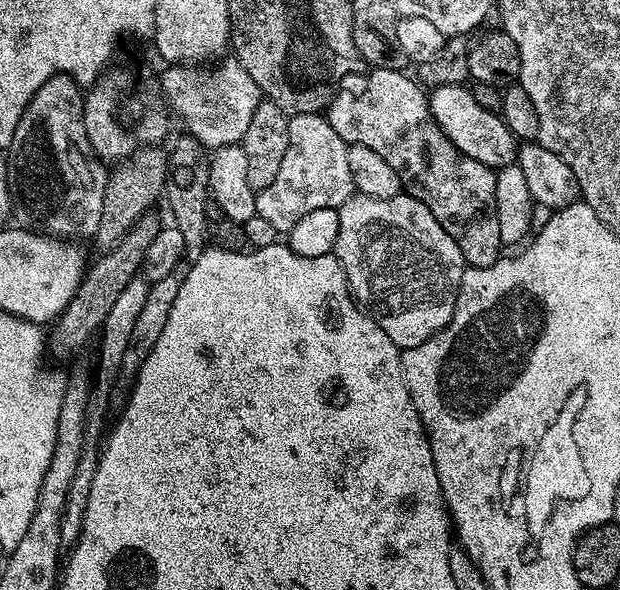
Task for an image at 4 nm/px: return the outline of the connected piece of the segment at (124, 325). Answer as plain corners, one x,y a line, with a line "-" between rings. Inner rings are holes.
138,276
123,288
122,294
116,298
111,312
107,312
107,320
101,326
99,339
101,347
97,350
97,362
95,361
95,381
91,400
87,404
87,420
85,421
85,447
83,458
79,460
79,468
75,472
75,480
71,480
71,488
65,505
65,515
61,521
61,541
66,547
72,548
77,545
77,538
86,529
85,509
89,506
89,497
93,494
93,474
89,471
89,461
97,454
97,437
106,431
105,412
109,408
109,389
113,386
117,374
122,371
121,361
123,352
127,352
127,340
131,340
131,332
135,328
135,320
143,309
143,303
147,301
147,292
150,283
144,277

